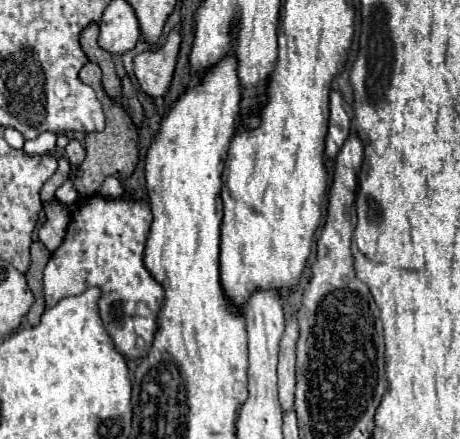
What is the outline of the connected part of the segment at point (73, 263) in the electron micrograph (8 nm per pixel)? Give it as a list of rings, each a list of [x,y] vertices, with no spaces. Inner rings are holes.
[[[95,194],[81,202],[71,212],[71,222],[67,226],[67,234],[61,242],[61,246],[51,254],[51,260],[45,266],[45,302],[47,306],[57,304],[61,298],[77,296],[89,286],[99,286],[103,290],[101,294],[101,320],[105,324],[105,330],[109,332],[115,348],[127,356],[127,358],[143,358],[153,342],[153,334],[157,330],[157,314],[163,302],[163,288],[153,280],[153,276],[147,272],[143,264],[143,250],[145,240],[151,226],[151,208],[141,200],[125,200],[125,198],[105,198],[101,194]],[[145,302],[151,308],[149,316],[137,316],[135,304]]]

